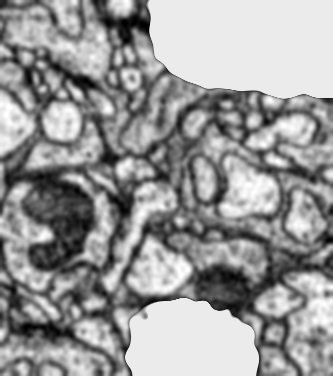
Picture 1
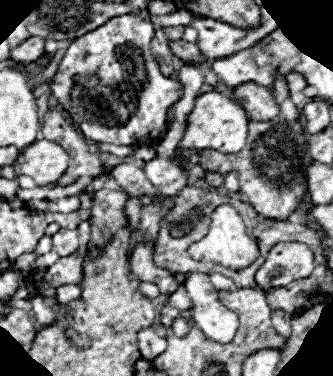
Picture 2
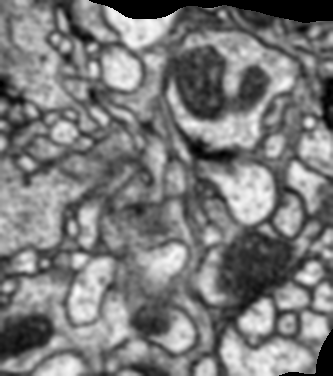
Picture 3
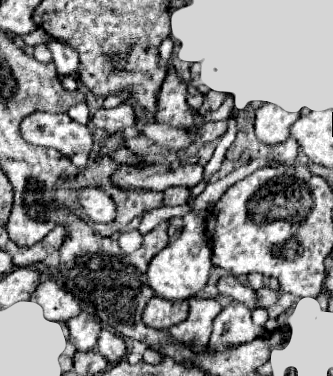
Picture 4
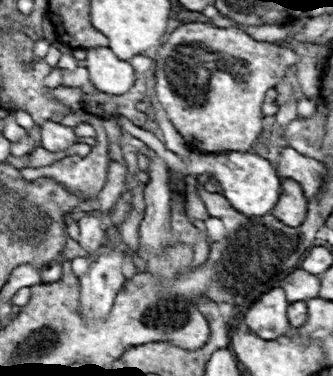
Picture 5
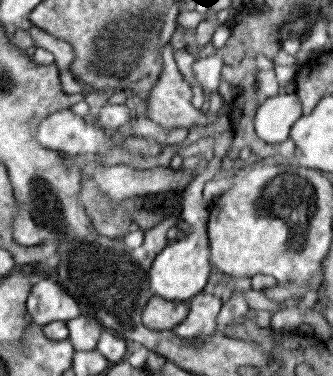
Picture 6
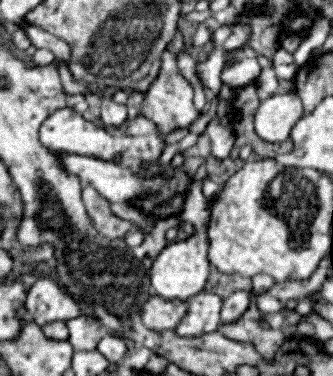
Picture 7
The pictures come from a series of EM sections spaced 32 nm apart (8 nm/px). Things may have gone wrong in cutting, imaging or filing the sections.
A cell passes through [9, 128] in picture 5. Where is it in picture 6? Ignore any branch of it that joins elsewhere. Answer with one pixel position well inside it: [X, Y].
[204, 33]

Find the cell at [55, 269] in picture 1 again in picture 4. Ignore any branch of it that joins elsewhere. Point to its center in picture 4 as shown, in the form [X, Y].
[280, 221]

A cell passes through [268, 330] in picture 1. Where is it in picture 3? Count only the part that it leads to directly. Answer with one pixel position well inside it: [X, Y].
[287, 324]

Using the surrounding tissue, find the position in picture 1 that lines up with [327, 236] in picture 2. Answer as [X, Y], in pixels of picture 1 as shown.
[314, 266]

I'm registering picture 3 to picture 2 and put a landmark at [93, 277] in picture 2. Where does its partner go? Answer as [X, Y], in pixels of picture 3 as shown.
[52, 175]

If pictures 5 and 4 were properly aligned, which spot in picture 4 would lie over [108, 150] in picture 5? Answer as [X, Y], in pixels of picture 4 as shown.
[198, 126]

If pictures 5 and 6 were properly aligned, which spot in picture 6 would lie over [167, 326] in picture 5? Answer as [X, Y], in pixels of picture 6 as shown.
[29, 203]

